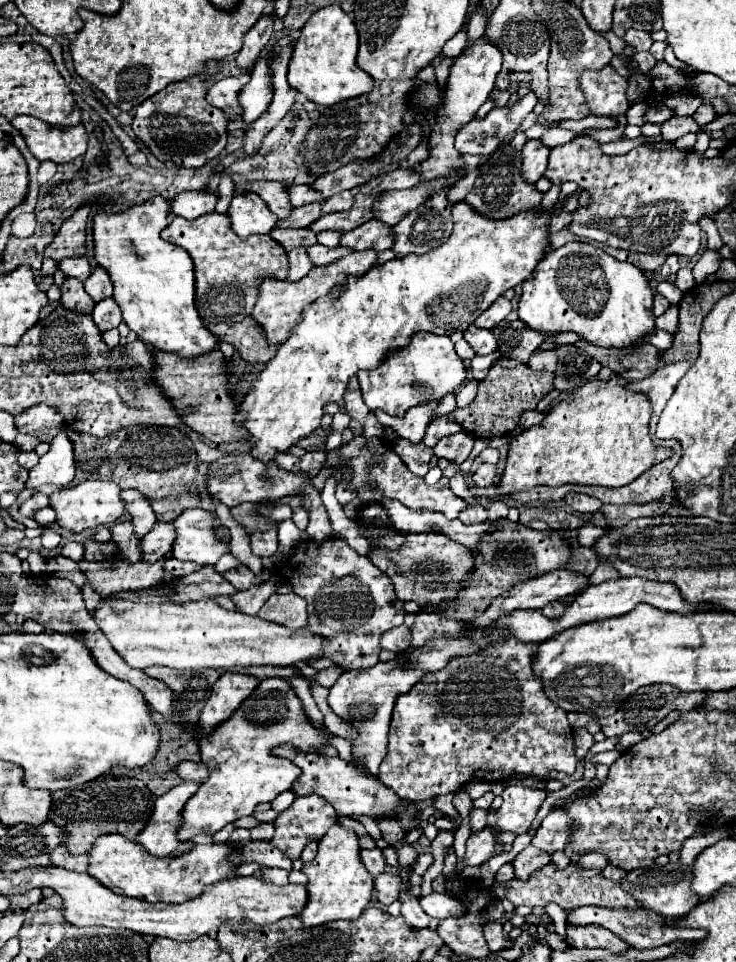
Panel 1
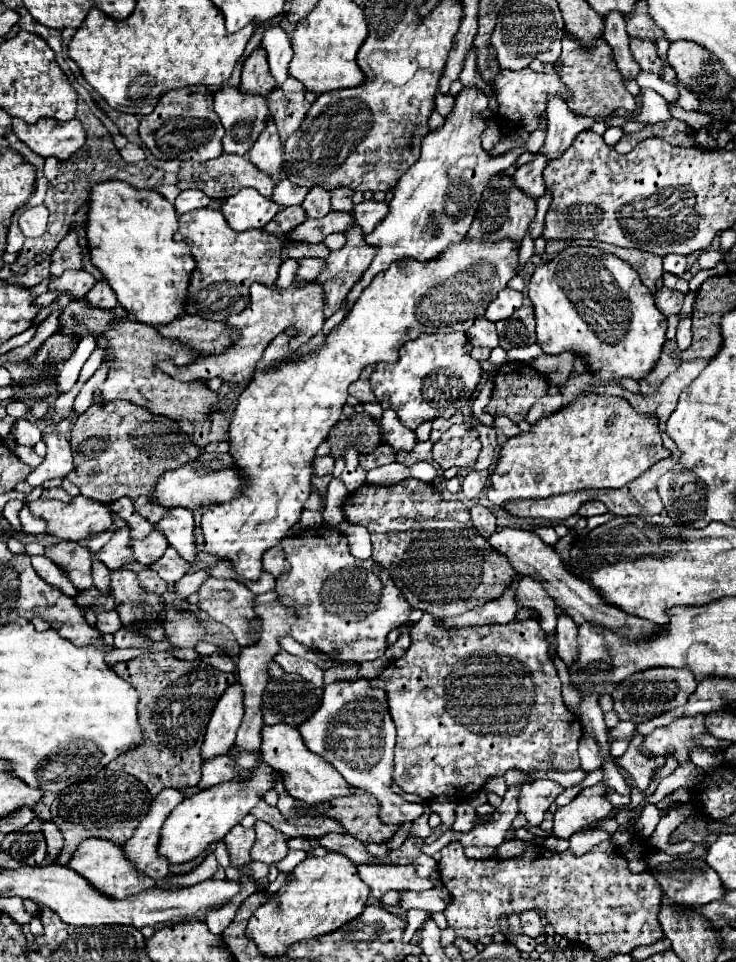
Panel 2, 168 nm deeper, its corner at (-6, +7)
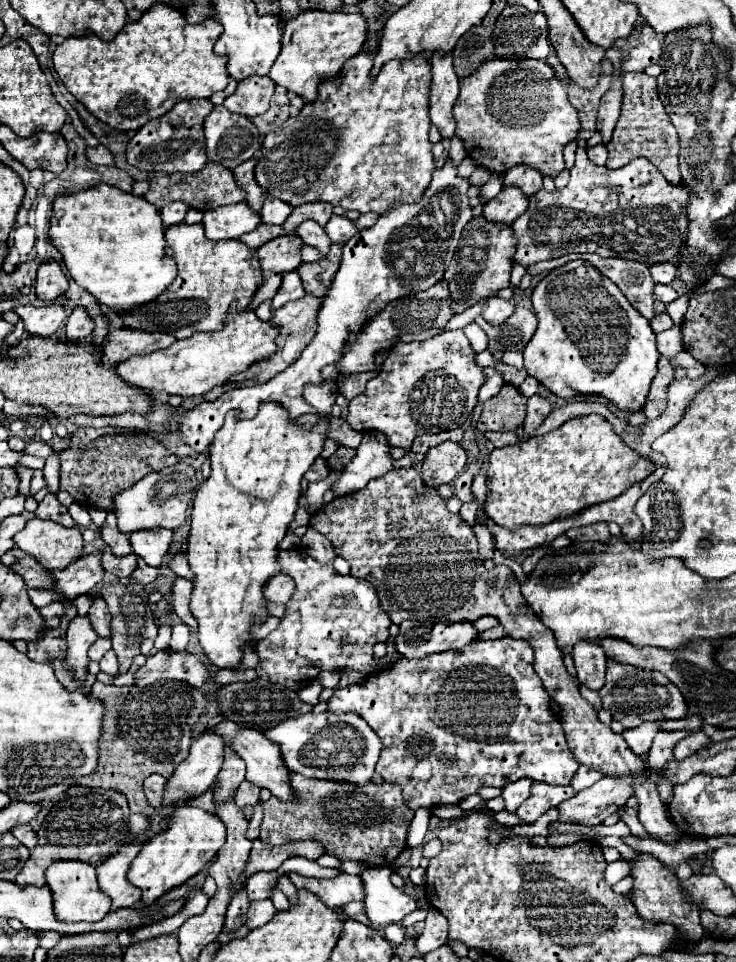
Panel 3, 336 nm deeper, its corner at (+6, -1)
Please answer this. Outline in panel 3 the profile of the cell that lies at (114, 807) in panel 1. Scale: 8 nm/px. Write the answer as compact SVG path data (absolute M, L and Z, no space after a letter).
M70 787L48 811L42 827L38 829L38 847L30 851L28 861L16 875L16 885L22 889L26 885L42 887L44 871L54 861L84 861L90 865L100 865L108 855L112 855L128 833L128 801L124 795L112 789L90 789L90 787Z

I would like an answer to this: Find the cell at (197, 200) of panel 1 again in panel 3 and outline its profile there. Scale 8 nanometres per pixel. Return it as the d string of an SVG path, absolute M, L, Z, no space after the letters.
M172 201L172 203L168 203L168 205L160 211L160 215L162 215L164 225L170 227L170 225L178 225L178 223L182 223L186 211L188 211L188 205L186 205L186 203Z

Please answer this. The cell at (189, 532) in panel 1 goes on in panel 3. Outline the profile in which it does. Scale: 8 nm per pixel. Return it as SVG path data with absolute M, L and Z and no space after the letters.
M158 527L152 531L140 531L140 533L136 531L128 539L130 539L134 555L144 559L146 565L160 567L168 553L170 543L172 543L172 535L174 535L172 531Z

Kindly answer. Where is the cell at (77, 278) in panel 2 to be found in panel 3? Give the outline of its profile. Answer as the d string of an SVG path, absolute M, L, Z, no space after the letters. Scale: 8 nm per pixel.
M22 305L14 311L24 321L24 329L34 337L52 337L68 317L66 309L60 305L44 305L44 307Z

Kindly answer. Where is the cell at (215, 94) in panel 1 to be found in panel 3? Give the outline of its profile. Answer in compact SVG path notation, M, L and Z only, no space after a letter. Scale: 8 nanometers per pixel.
M214 107L204 123L204 135L208 159L226 169L252 159L260 149L260 135L254 123L244 115L230 113L226 107Z

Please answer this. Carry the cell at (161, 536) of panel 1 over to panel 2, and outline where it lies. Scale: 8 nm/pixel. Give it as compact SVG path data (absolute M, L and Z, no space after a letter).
M154 529L142 541L132 541L132 549L134 549L136 561L142 563L142 565L146 565L146 567L150 567L154 561L158 561L168 547L170 545L168 545L166 535L162 531L158 531L158 529Z

